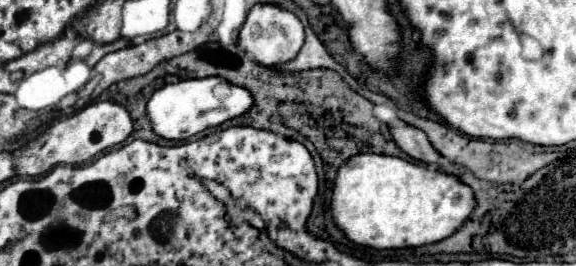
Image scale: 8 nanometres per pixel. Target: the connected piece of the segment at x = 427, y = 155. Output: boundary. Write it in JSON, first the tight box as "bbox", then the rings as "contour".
{"bbox":[389,124,439,164],"contour":[[[389,124],[389,132],[391,132],[395,144],[405,154],[409,154],[415,160],[419,158],[425,164],[437,164],[439,152],[431,146],[427,136],[419,128],[415,128],[415,126],[391,126]]]}

